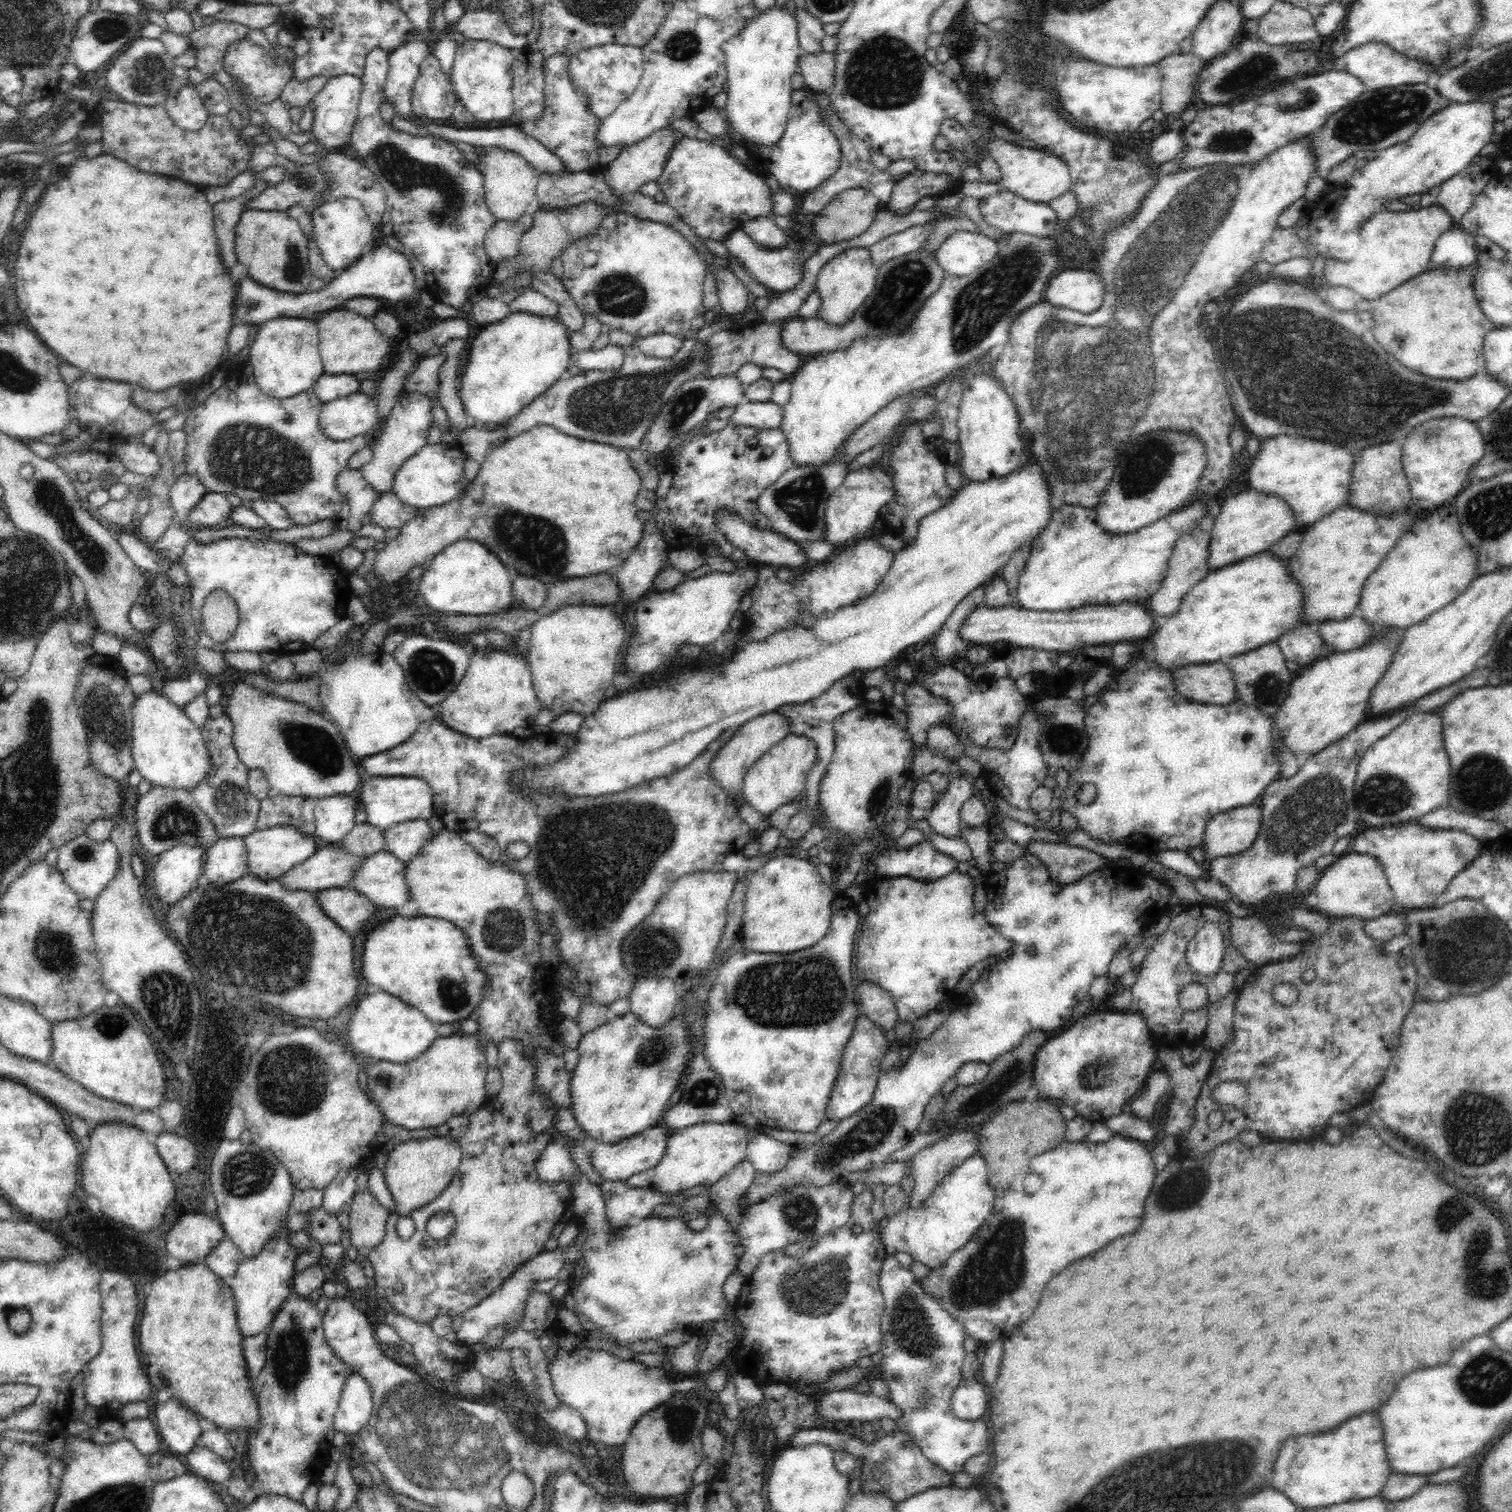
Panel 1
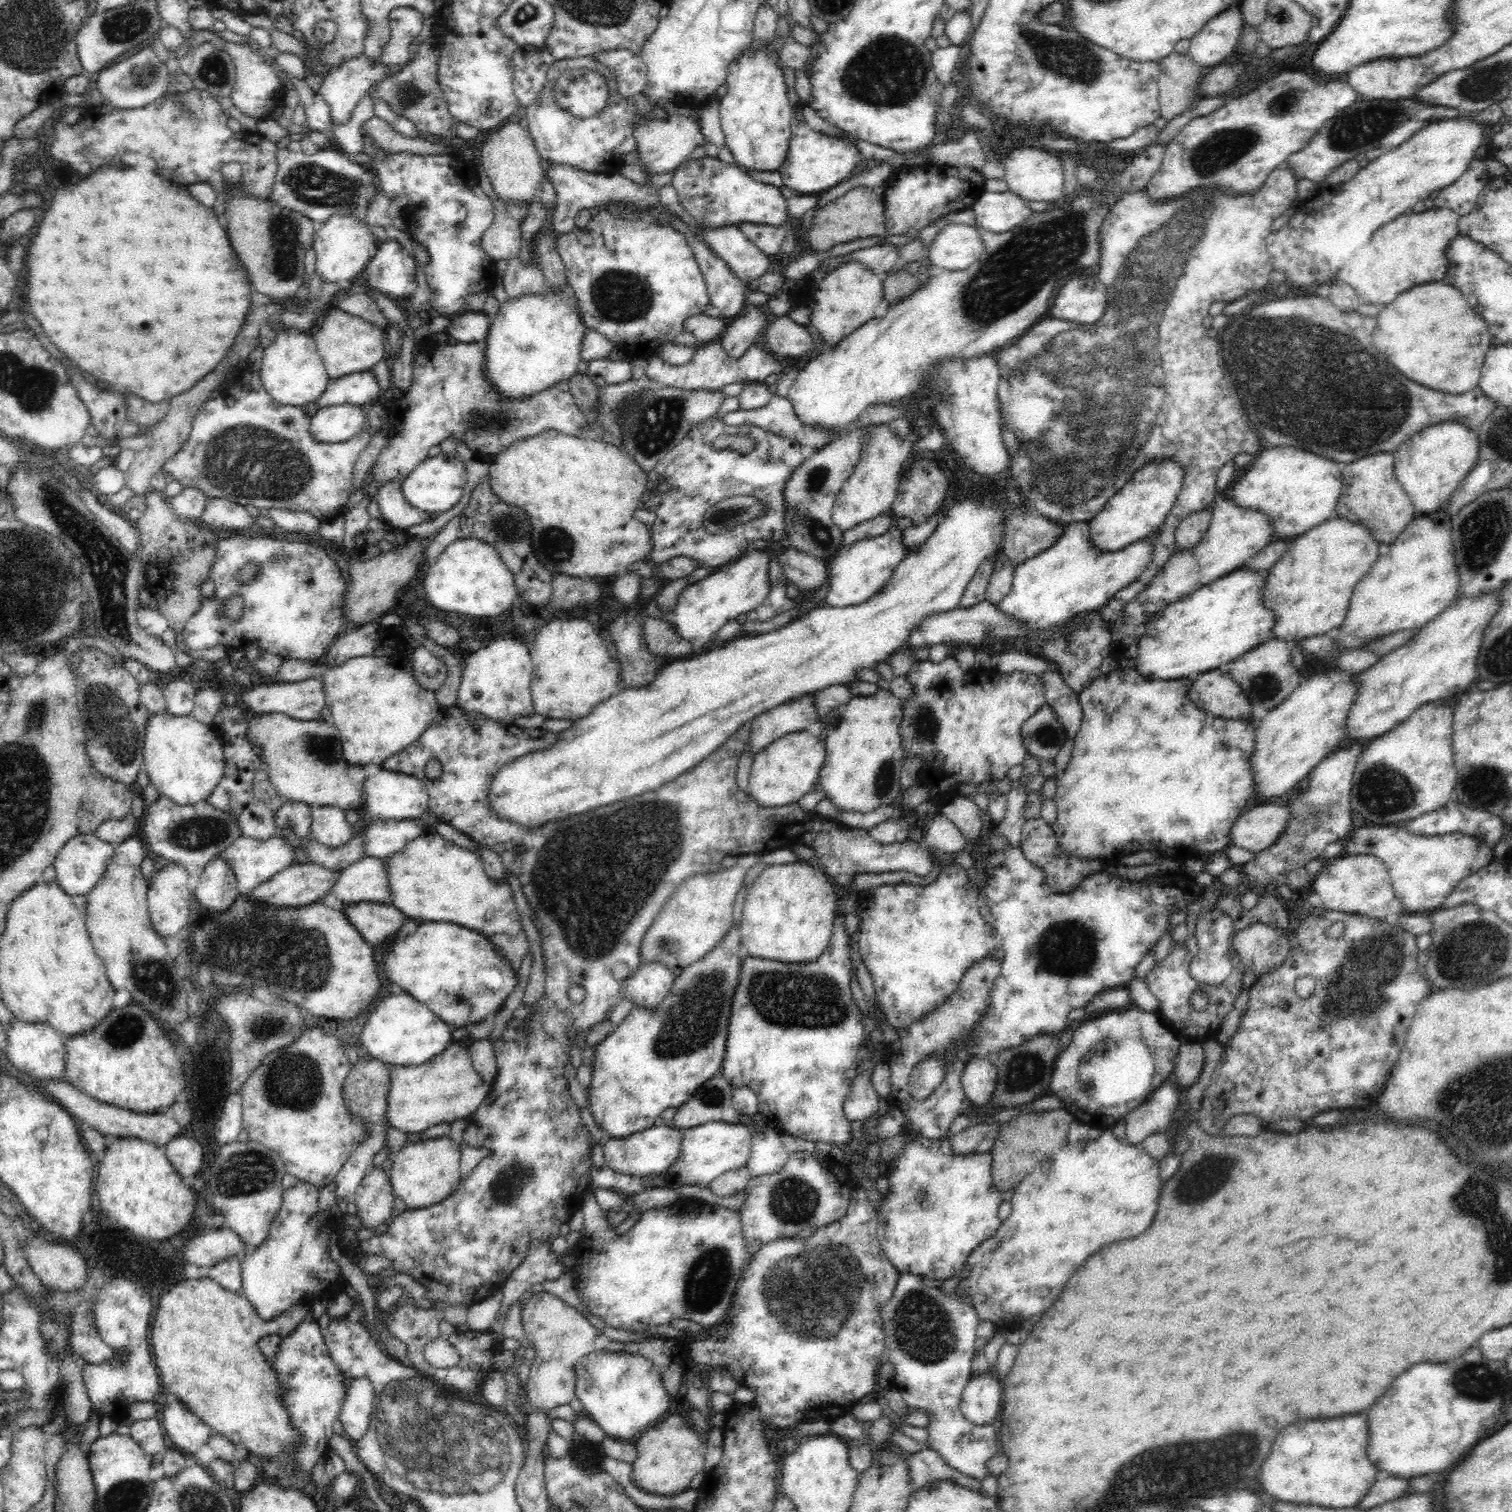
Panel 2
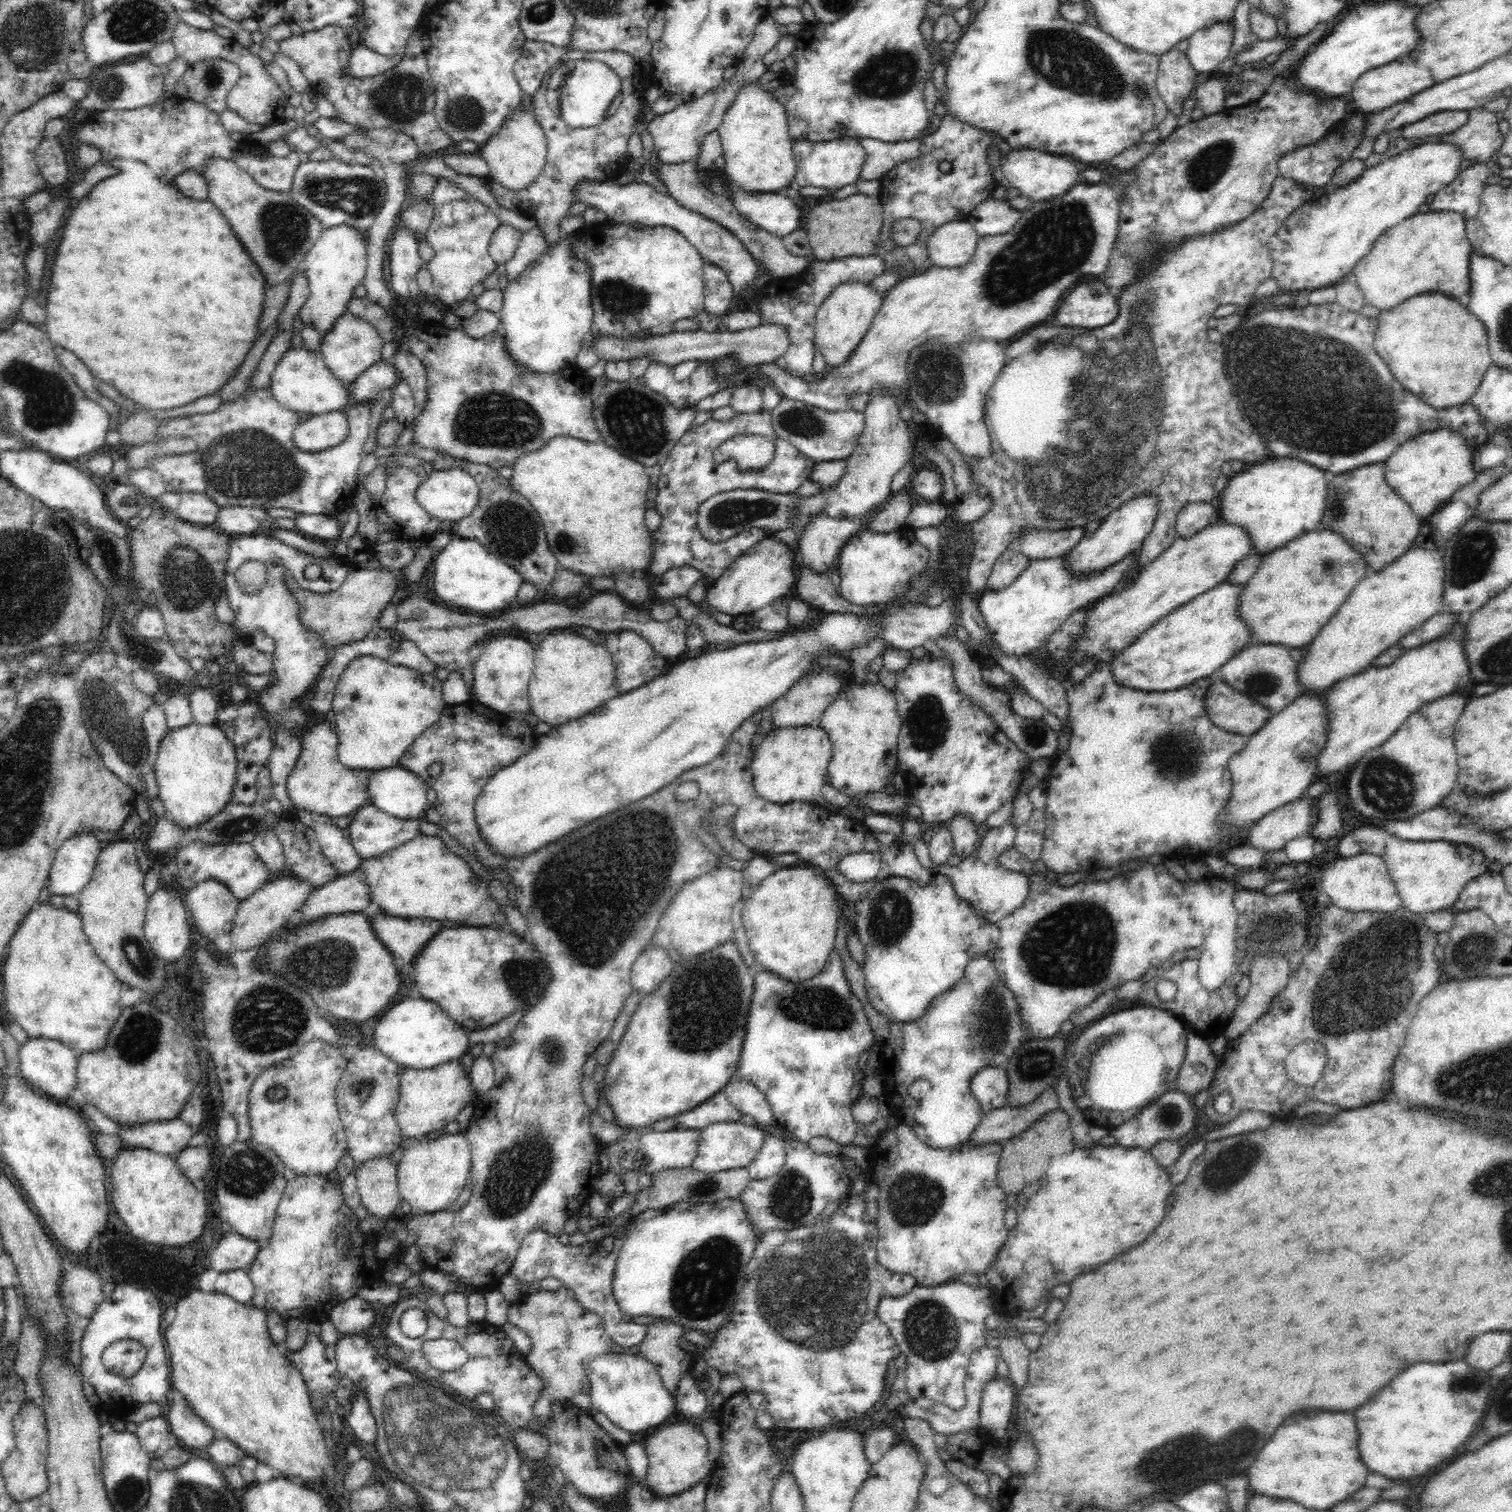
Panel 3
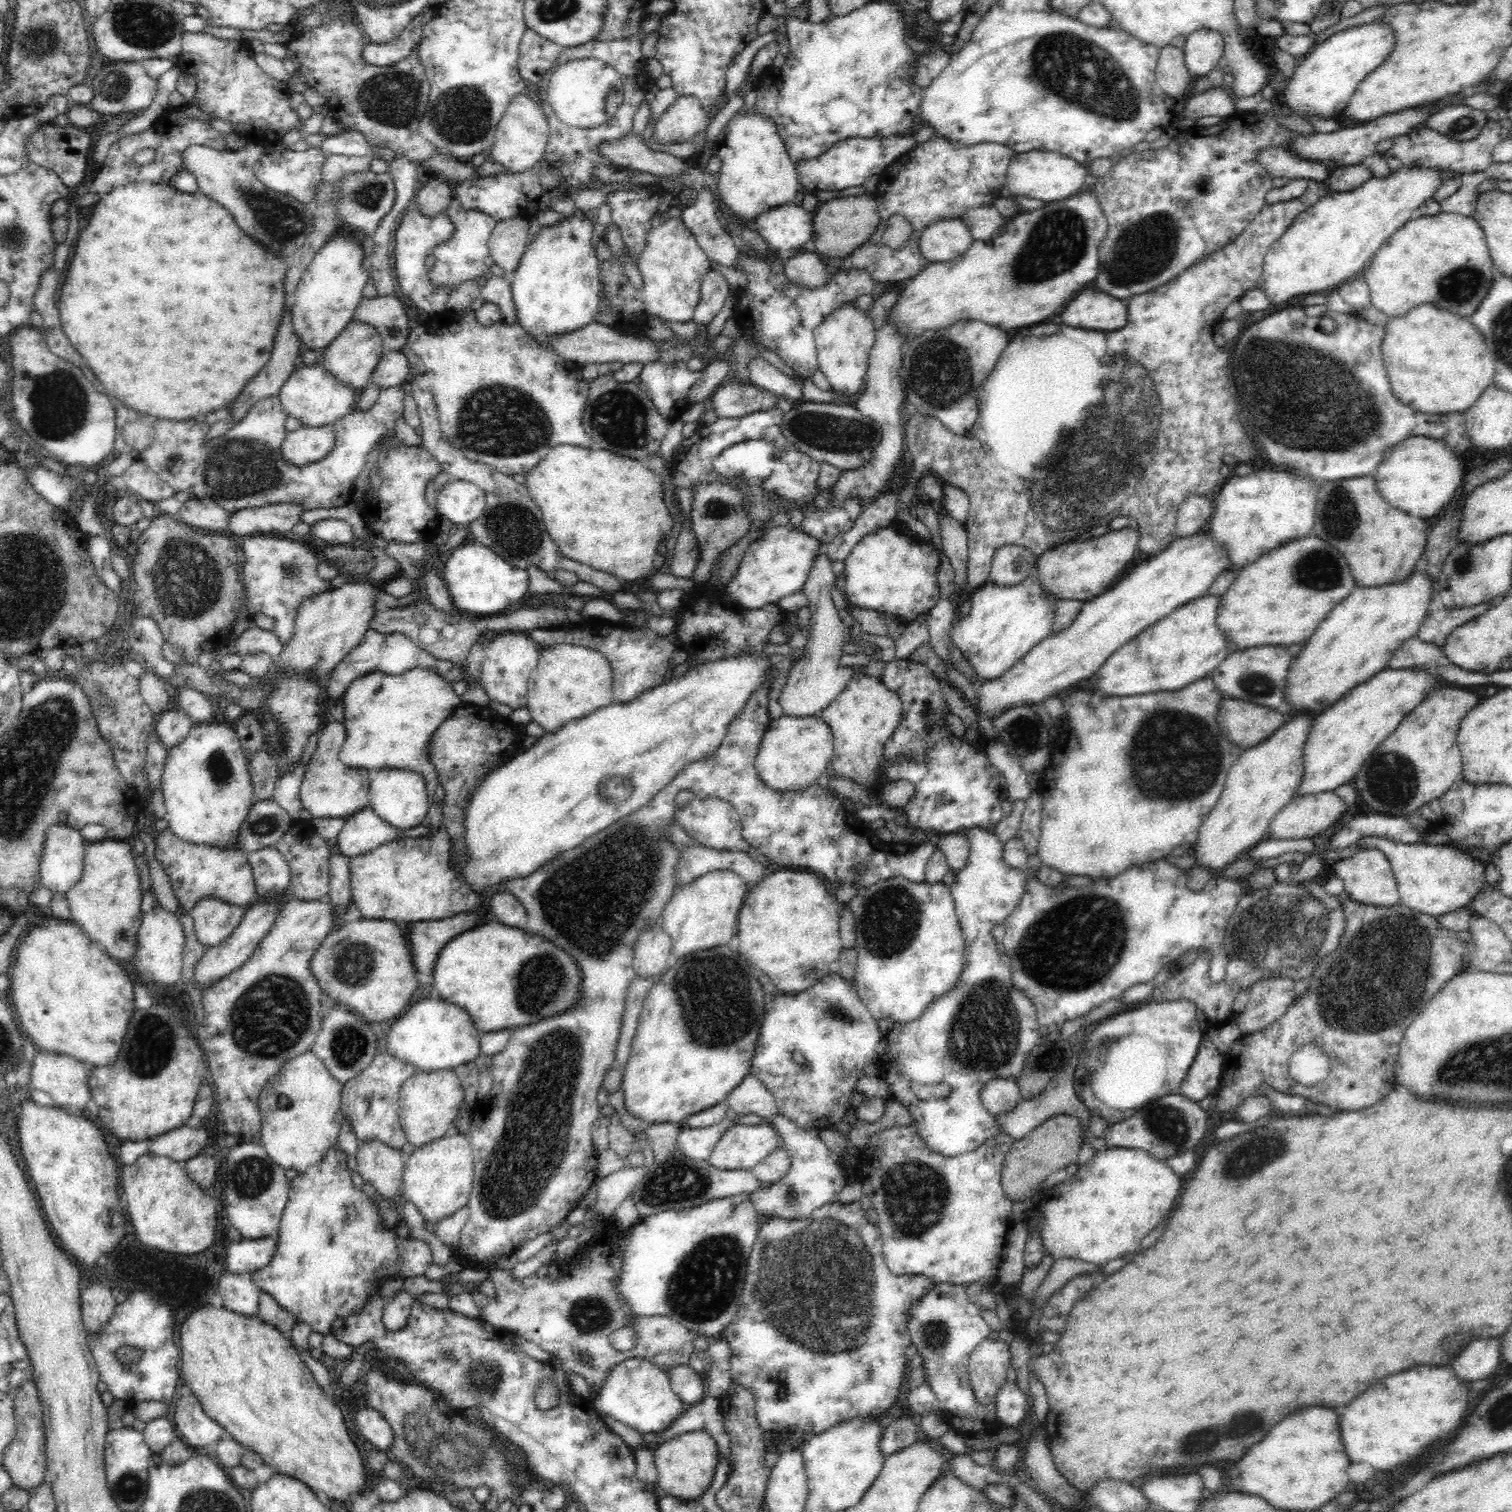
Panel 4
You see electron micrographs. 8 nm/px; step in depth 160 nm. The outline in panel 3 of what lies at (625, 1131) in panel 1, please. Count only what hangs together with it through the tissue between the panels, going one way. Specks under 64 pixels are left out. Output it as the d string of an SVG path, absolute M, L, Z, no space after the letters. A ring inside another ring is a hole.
M726 942L675 965L660 988L640 1000L626 1033L604 1067L601 1091L612 1107L613 1123L628 1131L651 1127L666 1116L675 1117L694 1108L735 1078L752 992L754 980L734 942Z

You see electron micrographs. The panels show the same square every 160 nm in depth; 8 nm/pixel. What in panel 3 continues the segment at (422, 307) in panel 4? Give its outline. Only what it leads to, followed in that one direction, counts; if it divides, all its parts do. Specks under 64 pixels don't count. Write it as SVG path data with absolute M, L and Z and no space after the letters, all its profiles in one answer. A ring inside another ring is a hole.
M400 227L390 245L390 284L397 296L418 299L417 272L422 266L418 239L410 230Z

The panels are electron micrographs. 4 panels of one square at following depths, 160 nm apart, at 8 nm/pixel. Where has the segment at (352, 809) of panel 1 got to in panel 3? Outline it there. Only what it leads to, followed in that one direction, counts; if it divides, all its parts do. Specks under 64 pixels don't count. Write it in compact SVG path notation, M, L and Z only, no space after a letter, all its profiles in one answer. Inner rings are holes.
M295 808L290 816L314 831L323 855L330 860L337 876L359 868L362 859L347 837L346 829L336 825L336 818L300 808Z

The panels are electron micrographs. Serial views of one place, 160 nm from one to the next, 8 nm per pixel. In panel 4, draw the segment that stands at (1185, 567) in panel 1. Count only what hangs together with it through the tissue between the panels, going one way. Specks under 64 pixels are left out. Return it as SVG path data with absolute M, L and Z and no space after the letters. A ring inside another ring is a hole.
M1188 496L1177 511L1176 531L1178 537L1188 537L1207 527L1214 512L1212 501L1204 496Z

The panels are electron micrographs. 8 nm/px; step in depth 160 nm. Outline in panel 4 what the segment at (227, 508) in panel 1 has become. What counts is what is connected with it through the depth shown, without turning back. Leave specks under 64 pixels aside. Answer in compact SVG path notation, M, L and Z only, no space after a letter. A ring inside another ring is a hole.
M296 503L267 504L260 508L244 508L230 512L227 533L238 536L256 536L260 532L288 532L300 523L300 513L305 509Z

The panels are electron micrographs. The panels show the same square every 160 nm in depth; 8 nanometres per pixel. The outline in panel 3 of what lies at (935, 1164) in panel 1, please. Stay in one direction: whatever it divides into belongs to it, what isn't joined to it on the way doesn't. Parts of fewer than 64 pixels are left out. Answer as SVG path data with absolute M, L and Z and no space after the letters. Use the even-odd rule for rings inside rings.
M1049 1086L1031 1103L1019 1107L1000 1107L987 1111L979 1126L968 1136L968 1143L983 1145L1001 1143L1021 1134L1044 1116L1046 1112L1059 1108L1059 1100L1054 1087Z

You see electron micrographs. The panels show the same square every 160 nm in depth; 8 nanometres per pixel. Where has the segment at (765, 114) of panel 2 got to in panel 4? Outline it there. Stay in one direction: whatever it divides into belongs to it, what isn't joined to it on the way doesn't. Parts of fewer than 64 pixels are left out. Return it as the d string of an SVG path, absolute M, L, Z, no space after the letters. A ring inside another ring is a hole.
M742 108L730 116L719 136L715 151L722 161L718 192L732 215L751 225L760 212L792 203L798 192L798 172L771 118L756 113L754 108Z

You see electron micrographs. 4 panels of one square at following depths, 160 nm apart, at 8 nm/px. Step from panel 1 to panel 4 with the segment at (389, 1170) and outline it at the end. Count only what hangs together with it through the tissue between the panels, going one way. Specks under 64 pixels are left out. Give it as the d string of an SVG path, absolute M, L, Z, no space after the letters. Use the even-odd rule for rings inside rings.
M449 1133L444 1137L428 1142L428 1144L413 1148L409 1158L404 1160L400 1201L413 1202L426 1221L431 1220L436 1223L467 1204L473 1176L474 1159L467 1134Z

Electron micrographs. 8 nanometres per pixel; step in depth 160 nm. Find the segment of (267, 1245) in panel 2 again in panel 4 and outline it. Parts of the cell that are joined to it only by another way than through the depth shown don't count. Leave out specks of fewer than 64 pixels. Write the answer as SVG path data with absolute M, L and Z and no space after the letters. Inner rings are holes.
M340 1147L326 1151L318 1164L308 1167L289 1183L288 1202L276 1236L276 1252L264 1268L251 1274L251 1278L261 1291L291 1312L298 1321L309 1324L314 1332L328 1334L336 1318L358 1312L364 1302L376 1294L376 1287L382 1279L419 1277L433 1264L430 1244L410 1236L399 1238L394 1228L382 1224L378 1208L361 1190L352 1165Z

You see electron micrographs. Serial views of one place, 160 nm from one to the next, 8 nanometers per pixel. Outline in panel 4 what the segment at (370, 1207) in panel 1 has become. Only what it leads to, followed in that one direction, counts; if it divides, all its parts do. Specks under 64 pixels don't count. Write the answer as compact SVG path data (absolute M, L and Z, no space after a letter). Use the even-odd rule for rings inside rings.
M362 1141L351 1164L358 1183L374 1186L382 1199L400 1201L404 1160L400 1149L382 1141Z

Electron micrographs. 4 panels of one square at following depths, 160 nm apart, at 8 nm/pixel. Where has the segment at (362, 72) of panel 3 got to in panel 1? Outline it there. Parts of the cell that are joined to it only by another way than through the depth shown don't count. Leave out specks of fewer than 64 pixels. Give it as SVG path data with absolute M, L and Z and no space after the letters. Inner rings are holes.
M344 75L331 77L316 94L313 102L312 141L320 142L324 148L336 148L347 144L358 115L362 93L362 80L356 76Z

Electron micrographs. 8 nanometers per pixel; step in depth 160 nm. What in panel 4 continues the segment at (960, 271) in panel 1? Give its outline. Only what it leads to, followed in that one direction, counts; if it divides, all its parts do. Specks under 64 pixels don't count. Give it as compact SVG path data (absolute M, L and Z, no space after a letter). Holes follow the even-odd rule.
M944 219L927 226L919 238L922 256L933 262L948 262L962 256L974 241L961 219Z

